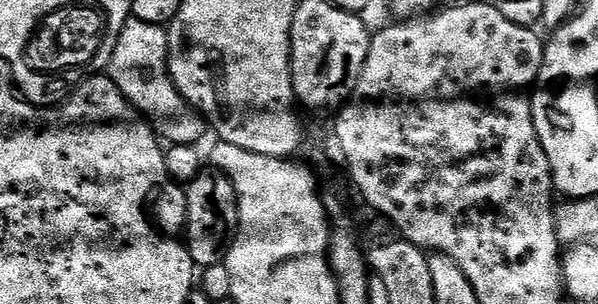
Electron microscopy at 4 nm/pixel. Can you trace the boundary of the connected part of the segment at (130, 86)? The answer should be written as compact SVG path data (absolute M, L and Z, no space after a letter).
M129 18L120 34L115 35L116 47L112 50L112 74L110 80L128 97L129 103L154 127L161 139L177 146L199 143L204 134L205 119L189 106L178 92L168 70L168 30L162 26L146 24L137 18Z

